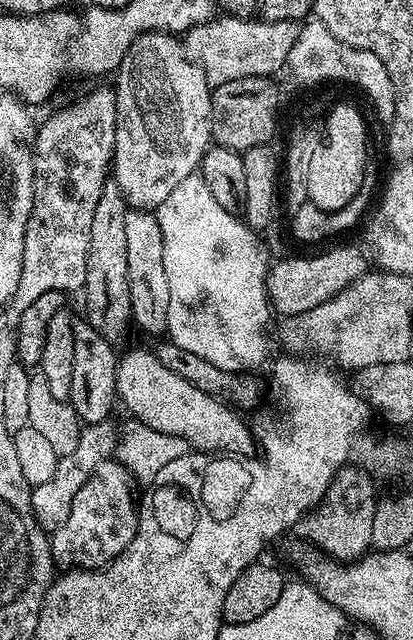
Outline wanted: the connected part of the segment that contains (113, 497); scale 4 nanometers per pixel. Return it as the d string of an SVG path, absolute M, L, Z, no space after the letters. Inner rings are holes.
M117 460L102 462L100 468L88 476L88 484L84 484L84 488L76 492L76 500L72 500L68 520L49 535L50 551L59 571L100 570L132 544L138 531L140 509L136 498L134 502L134 486L136 482L128 468Z

